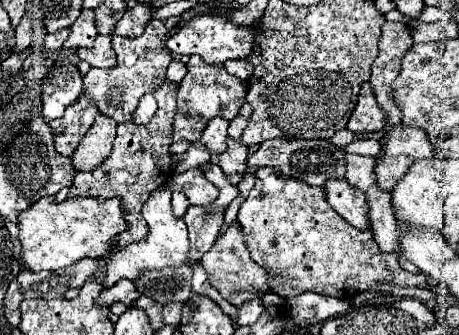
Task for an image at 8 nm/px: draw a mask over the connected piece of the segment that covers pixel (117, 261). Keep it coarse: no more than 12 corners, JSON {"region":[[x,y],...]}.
{"region":[[169,186],[143,204],[149,232],[105,258],[103,286],[187,260],[187,226]]}

